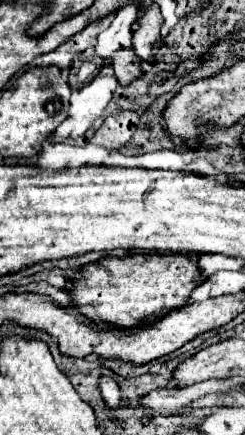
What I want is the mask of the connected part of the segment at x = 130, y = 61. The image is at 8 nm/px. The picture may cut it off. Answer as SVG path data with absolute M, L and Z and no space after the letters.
M119 49L113 55L113 69L115 69L115 77L121 85L133 83L135 79L139 79L141 71L141 59L135 55L133 49Z

